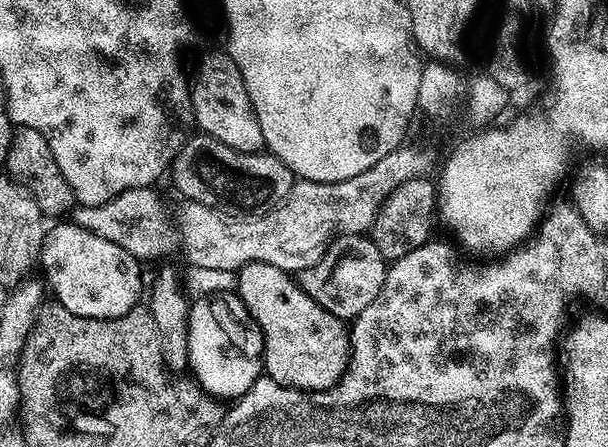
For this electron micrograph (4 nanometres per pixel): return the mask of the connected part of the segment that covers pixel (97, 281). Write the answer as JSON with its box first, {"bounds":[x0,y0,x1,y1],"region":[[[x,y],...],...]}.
{"bounds":[38,223,144,315],"region":[[[67,223],[68,225],[56,225],[47,230],[44,238],[44,245],[40,249],[40,259],[38,262],[39,268],[44,268],[48,272],[48,281],[46,285],[49,290],[56,289],[55,300],[66,307],[66,311],[74,311],[75,313],[82,313],[85,315],[119,315],[129,309],[129,307],[137,304],[138,297],[136,297],[136,289],[140,289],[144,285],[144,277],[140,273],[136,273],[136,265],[138,259],[134,255],[130,255],[125,249],[120,249],[118,243],[110,243],[110,239],[102,239],[93,233],[87,233],[85,229],[75,223]]]}

